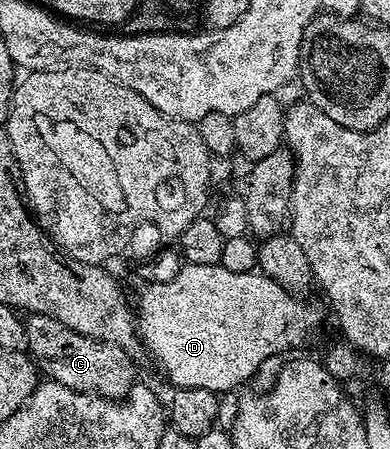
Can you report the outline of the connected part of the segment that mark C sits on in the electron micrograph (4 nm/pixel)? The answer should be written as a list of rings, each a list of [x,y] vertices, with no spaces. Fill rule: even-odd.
[[[29,315],[24,320],[25,347],[28,354],[33,356],[37,370],[46,380],[67,385],[67,389],[76,391],[90,391],[93,395],[102,395],[108,399],[124,399],[129,390],[138,382],[137,367],[133,364],[134,356],[130,352],[116,347],[110,343],[104,343],[98,339],[72,331],[59,321],[55,321],[46,315]]]

